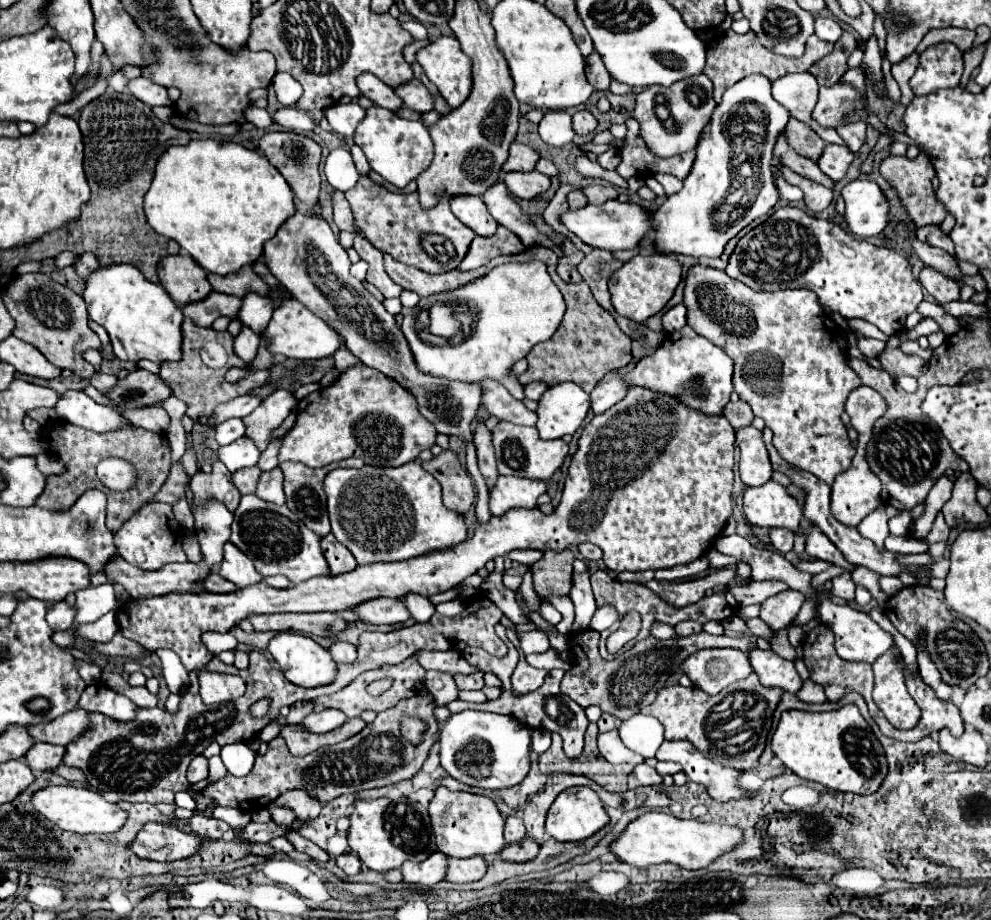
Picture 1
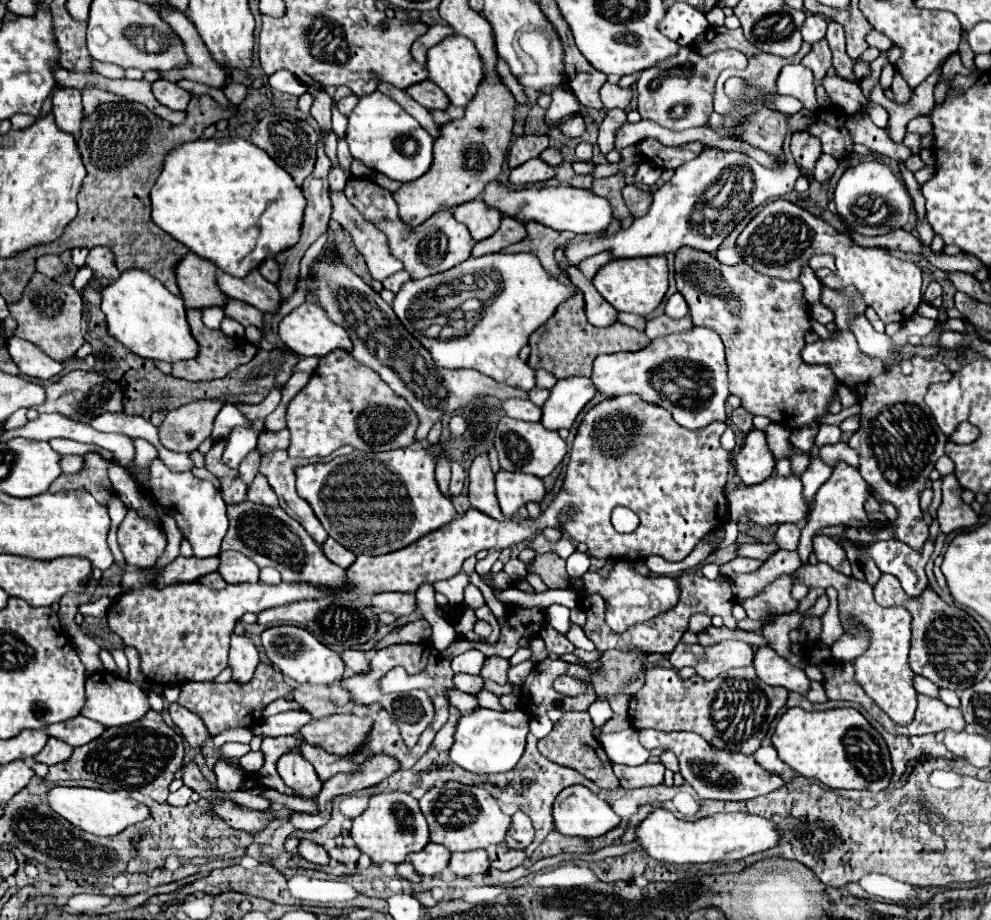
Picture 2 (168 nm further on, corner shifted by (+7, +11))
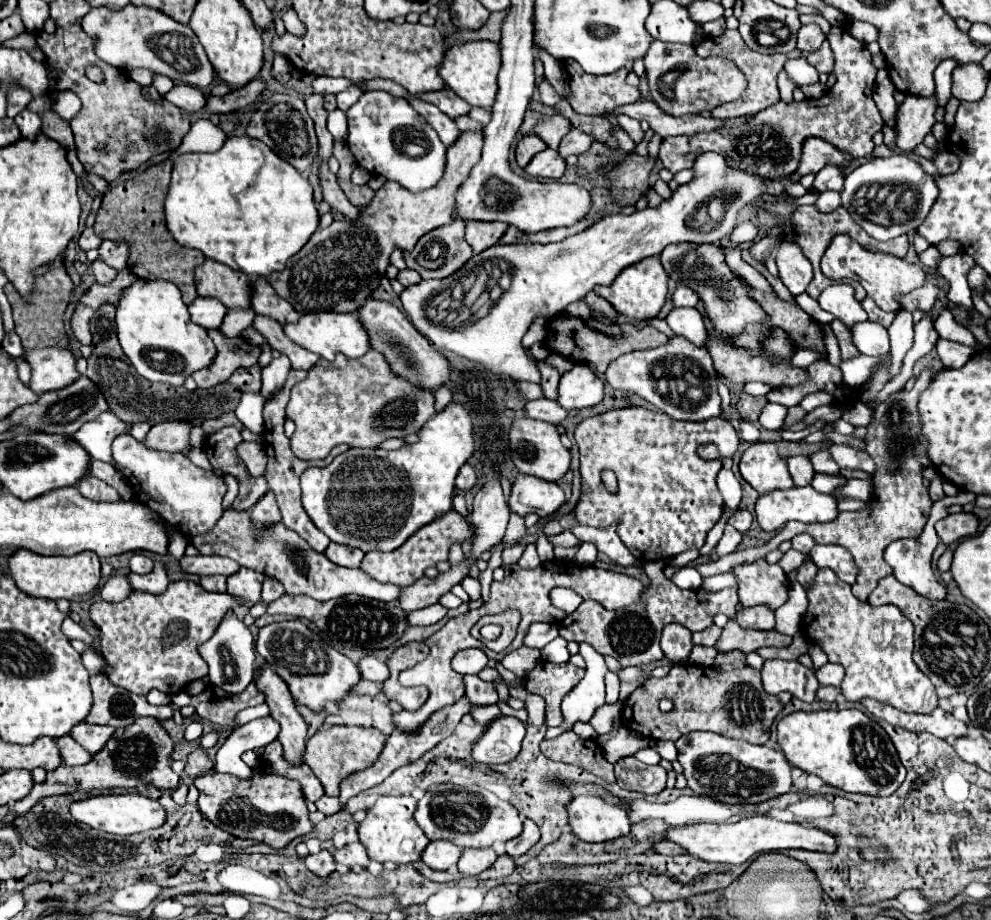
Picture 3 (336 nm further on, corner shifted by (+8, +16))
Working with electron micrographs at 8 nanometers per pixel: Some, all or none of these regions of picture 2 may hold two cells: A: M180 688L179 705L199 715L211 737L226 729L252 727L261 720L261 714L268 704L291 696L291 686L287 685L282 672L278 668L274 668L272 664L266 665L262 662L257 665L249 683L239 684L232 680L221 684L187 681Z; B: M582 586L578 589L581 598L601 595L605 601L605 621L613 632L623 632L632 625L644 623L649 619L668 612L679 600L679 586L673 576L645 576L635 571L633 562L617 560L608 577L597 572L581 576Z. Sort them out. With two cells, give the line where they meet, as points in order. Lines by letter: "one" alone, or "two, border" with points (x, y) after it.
A: one
B: one

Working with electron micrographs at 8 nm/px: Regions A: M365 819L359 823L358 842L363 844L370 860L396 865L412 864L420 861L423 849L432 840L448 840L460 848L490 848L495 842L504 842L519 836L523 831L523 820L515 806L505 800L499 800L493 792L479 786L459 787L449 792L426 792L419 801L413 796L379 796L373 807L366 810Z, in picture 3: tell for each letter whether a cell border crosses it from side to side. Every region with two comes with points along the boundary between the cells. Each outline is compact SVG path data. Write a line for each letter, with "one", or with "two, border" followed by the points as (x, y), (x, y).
A: two, border (418, 801), (413, 817), (429, 840)

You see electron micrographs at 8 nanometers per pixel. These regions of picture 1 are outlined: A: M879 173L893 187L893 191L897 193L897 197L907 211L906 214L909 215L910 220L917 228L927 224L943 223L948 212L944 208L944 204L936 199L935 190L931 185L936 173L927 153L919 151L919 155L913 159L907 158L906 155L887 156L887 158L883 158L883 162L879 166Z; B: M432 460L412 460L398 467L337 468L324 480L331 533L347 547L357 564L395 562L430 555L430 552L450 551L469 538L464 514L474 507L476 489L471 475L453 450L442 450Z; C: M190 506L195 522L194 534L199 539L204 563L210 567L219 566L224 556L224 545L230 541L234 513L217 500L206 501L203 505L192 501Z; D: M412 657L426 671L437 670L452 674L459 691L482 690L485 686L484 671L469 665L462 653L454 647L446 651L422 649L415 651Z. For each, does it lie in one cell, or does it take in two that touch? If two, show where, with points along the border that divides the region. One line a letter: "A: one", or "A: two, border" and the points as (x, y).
A: one
B: two, border (420, 461), (420, 464), (437, 480), (441, 488), (442, 502), (449, 509), (463, 515)
C: one
D: two, border (478, 670), (457, 673), (454, 677)

